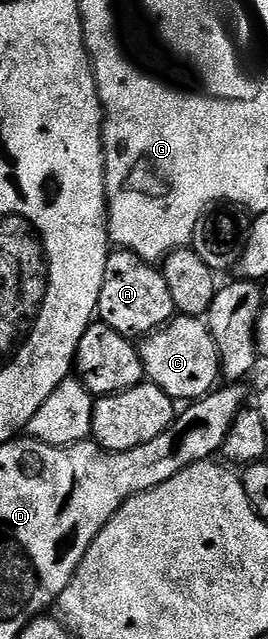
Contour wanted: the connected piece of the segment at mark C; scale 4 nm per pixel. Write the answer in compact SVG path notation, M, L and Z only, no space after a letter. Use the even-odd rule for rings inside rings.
M174 316L163 329L157 329L140 342L145 376L177 403L192 403L218 388L222 380L219 351L208 324L200 317Z

